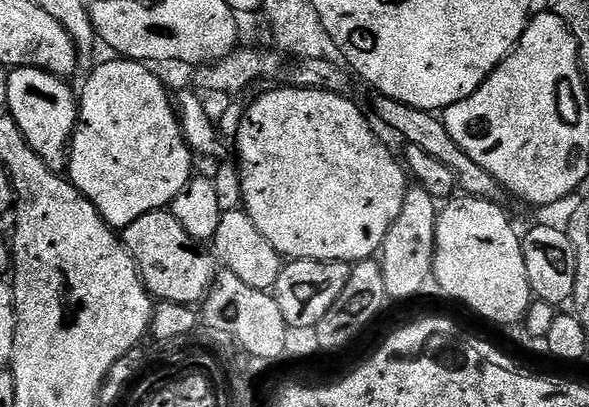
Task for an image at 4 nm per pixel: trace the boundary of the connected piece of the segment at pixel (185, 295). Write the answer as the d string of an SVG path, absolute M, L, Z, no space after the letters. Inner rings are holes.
M169 209L144 213L144 217L136 217L132 225L121 228L120 238L130 256L136 261L143 285L155 300L187 305L201 304L218 277L220 267L213 254L209 250L201 251L198 248L201 246L195 239L188 237L188 233L184 233L184 225L176 221L176 217Z

